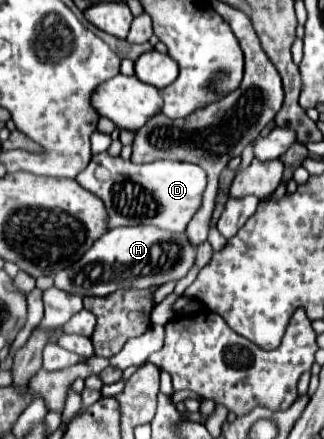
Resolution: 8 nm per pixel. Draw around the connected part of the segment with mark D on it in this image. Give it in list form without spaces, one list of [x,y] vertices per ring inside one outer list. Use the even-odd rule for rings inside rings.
[[[109,152],[93,154],[87,170],[77,176],[77,182],[99,196],[109,212],[109,228],[149,224],[169,232],[185,232],[187,224],[201,208],[207,188],[207,174],[201,166],[189,162],[155,160],[151,164],[133,164]]]

